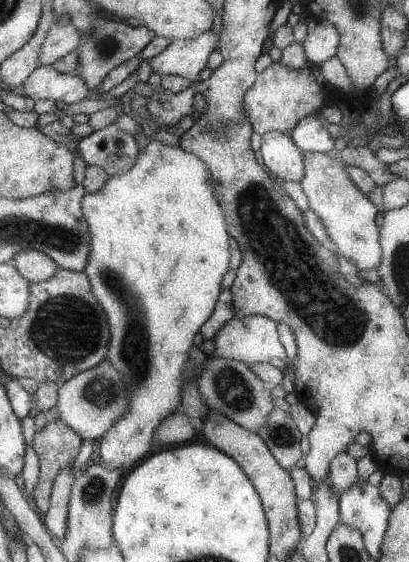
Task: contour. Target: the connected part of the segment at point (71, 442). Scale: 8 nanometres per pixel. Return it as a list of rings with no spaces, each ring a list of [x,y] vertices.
[[[60,419],[46,422],[32,438],[32,448],[37,454],[39,470],[37,482],[31,492],[37,510],[42,516],[47,512],[54,478],[61,470],[72,464],[81,446],[81,439]]]

